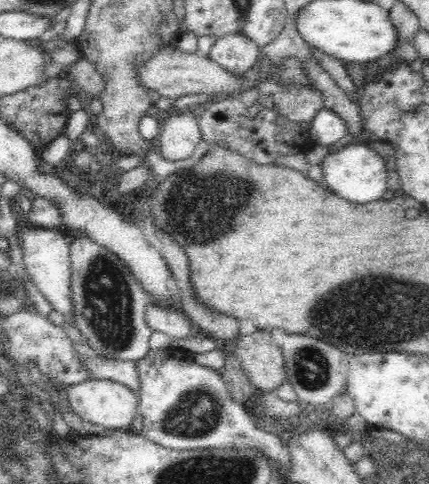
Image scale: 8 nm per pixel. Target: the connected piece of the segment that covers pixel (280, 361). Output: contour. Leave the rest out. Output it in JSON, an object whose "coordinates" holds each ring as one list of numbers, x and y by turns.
{"coordinates":[[257,330,238,337,234,353,252,388,257,392,274,392,285,382,284,357,270,332]]}

